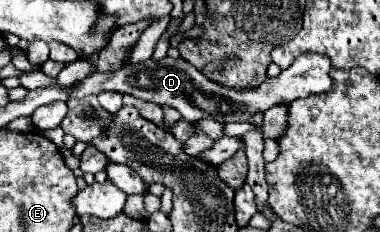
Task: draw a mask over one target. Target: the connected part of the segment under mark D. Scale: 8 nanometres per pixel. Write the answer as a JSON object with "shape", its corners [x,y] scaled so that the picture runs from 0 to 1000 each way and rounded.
{"shape":[[[800,228],[789,237],[758,297],[747,297],[732,332],[700,341],[679,384],[600,384],[584,375],[579,358],[553,349],[537,332],[511,280],[500,280],[484,254],[453,254],[432,246],[421,263],[389,254],[368,280],[326,280],[311,306],[289,315],[247,315],[242,332],[221,341],[200,375],[184,384],[184,418],[226,418],[226,409],[258,409],[268,392],[305,392],[305,401],[337,401],[347,418],[400,435],[411,453],[447,453],[474,478],[474,496],[511,530],[537,504],[558,504],[563,522],[579,530],[605,530],[605,522],[653,522],[658,496],[674,478],[700,478],[732,444],[763,444],[789,418],[811,418],[816,401],[858,401],[874,384],[874,341],[863,306],[874,297],[868,254],[858,237],[837,228]]]}

